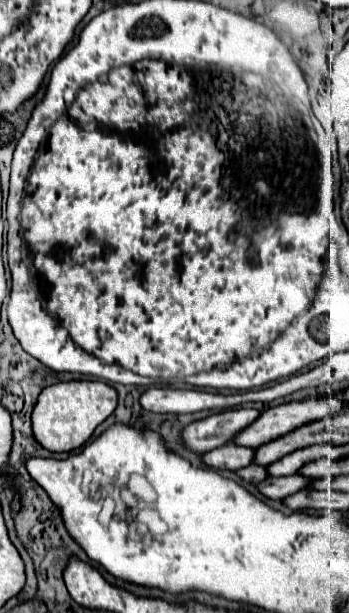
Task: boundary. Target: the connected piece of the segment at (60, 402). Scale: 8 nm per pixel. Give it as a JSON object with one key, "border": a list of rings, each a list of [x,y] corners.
{"border":[[[73,380],[47,386],[37,400],[33,410],[33,434],[37,442],[51,452],[71,452],[81,448],[91,438],[95,428],[115,410],[117,390],[105,382],[95,380]]]}

